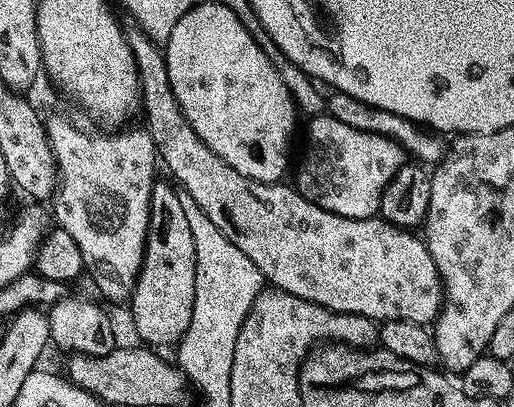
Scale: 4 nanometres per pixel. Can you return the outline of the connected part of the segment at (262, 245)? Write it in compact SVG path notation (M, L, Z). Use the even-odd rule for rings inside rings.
M131 26L126 29L127 41L133 50L133 58L137 62L137 74L139 75L139 95L141 97L142 115L147 115L145 127L147 132L153 138L155 150L158 159L175 175L174 183L178 185L182 191L189 194L189 198L193 198L193 202L197 202L197 206L201 206L201 214L205 214L205 218L209 218L209 222L213 222L213 226L217 226L217 230L221 230L221 234L225 234L225 238L229 238L229 242L233 242L233 246L237 246L237 250L241 250L241 254L245 254L245 258L249 258L249 262L253 262L253 266L257 266L257 270L261 270L264 281L268 285L274 286L281 292L288 292L297 298L305 298L314 304L325 306L334 312L348 312L349 314L361 314L365 318L376 322L386 322L388 320L404 320L405 322L417 322L418 324L430 325L438 316L440 308L445 303L443 294L443 279L439 277L437 266L433 262L433 258L429 254L426 243L422 239L415 237L414 231L406 228L398 228L395 224L389 224L382 218L372 218L370 220L362 220L361 218L345 218L341 214L333 214L329 210L325 210L321 206L317 206L313 202L309 202L309 198L305 198L299 191L287 182L278 184L266 184L265 182L257 182L253 178L245 178L241 174L237 174L237 170L233 170L233 166L229 166L229 162L225 162L217 154L213 154L213 150L209 150L209 146L205 146L205 142L201 142L199 135L193 130L193 126L189 126L189 122L185 118L185 114L181 110L181 106L177 102L177 98L173 94L173 86L169 86L169 70L167 69L167 58L164 49L144 34L142 28Z

